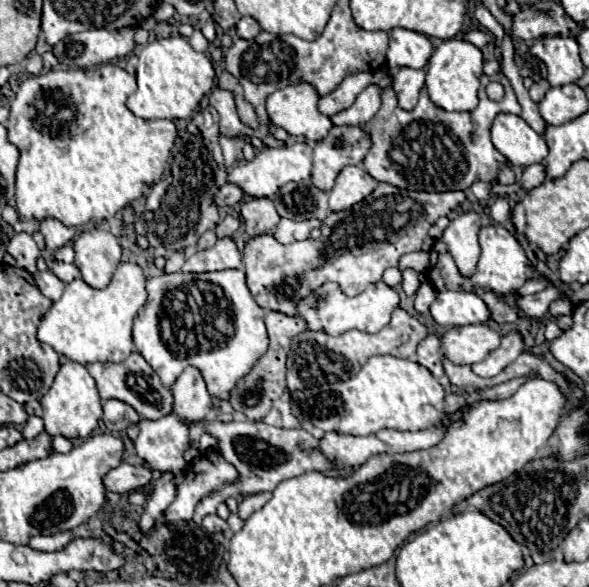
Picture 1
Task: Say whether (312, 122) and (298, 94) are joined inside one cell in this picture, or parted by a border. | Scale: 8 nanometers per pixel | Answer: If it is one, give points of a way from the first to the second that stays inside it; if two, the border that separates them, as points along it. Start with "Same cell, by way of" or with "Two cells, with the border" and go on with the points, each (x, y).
Same cell, by way of (303, 109)

